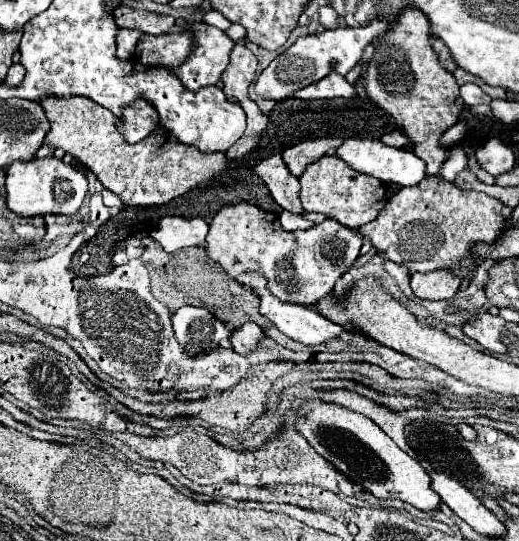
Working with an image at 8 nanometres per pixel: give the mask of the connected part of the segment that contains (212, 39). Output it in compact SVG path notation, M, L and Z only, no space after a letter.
M195 24L191 30L197 36L195 48L187 62L171 72L179 76L189 90L199 90L221 80L221 74L229 64L229 52L235 44L223 30L209 24Z

